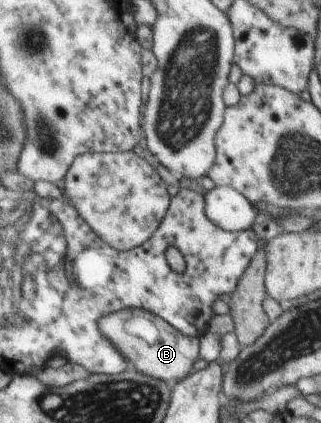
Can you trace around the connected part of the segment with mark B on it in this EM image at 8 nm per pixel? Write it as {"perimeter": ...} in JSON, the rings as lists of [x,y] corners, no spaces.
{"perimeter":[[[122,309],[121,311],[117,311],[117,313],[107,315],[105,319],[101,319],[100,333],[105,333],[105,337],[109,337],[115,343],[115,347],[131,361],[131,366],[134,366],[139,372],[159,379],[159,381],[165,381],[169,385],[179,383],[187,375],[191,375],[193,371],[197,371],[193,369],[193,365],[195,365],[195,360],[201,359],[200,337],[189,337],[189,335],[178,331],[165,319],[144,309]]]}

